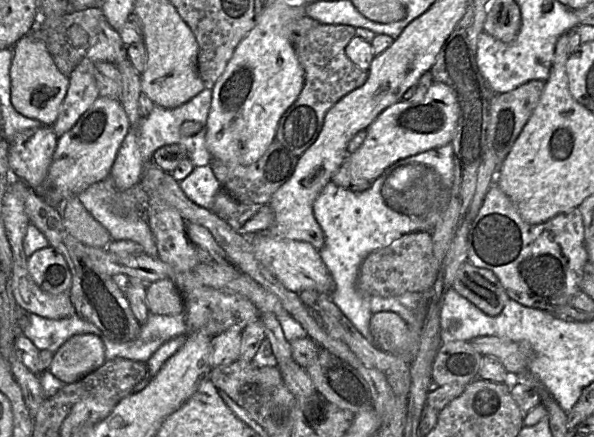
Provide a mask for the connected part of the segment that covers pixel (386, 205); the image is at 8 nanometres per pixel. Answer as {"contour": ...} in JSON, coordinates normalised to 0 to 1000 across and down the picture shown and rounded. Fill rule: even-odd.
{"contour":[[[754,330],[668,368],[626,414],[623,428],[614,437],[594,439],[556,414],[530,455],[527,492],[547,545],[537,584],[562,643],[562,664],[557,670],[559,689],[616,776],[625,776],[621,741],[626,719],[621,698],[623,677],[611,670],[601,654],[608,602],[625,577],[653,563],[684,535],[699,531],[726,535],[754,474],[763,398],[763,339]]]}

